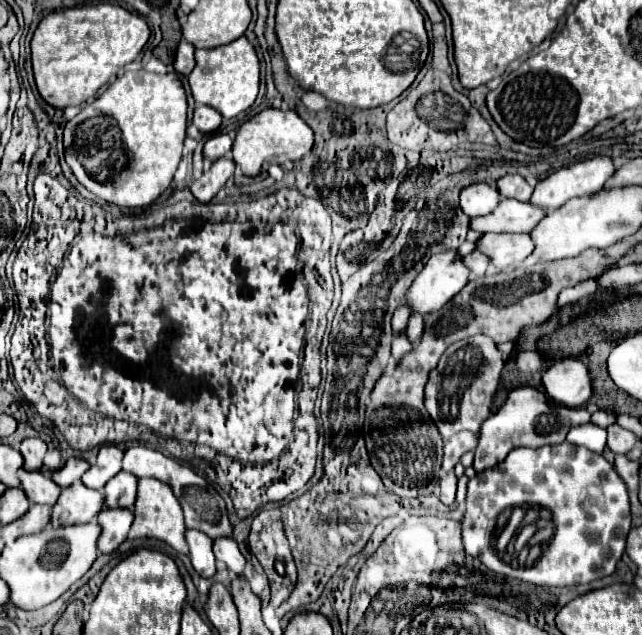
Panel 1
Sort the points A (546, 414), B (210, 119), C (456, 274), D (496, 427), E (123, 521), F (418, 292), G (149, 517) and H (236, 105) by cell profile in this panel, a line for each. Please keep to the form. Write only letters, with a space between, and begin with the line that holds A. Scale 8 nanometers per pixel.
A D
B
C F
E
G
H

